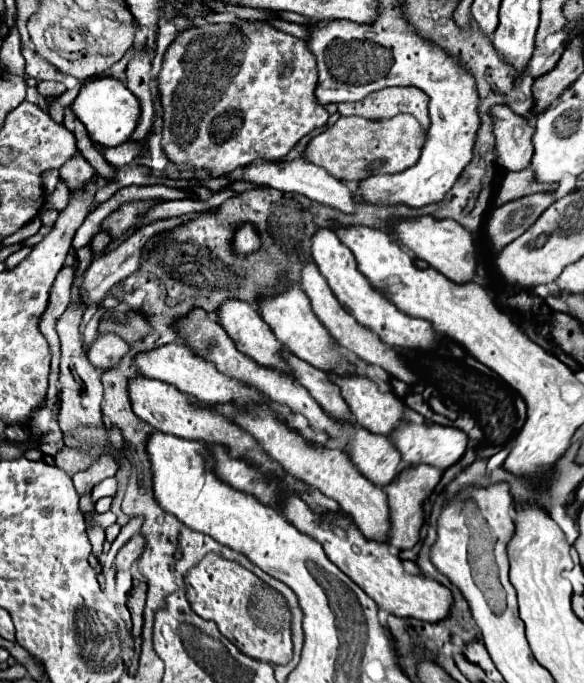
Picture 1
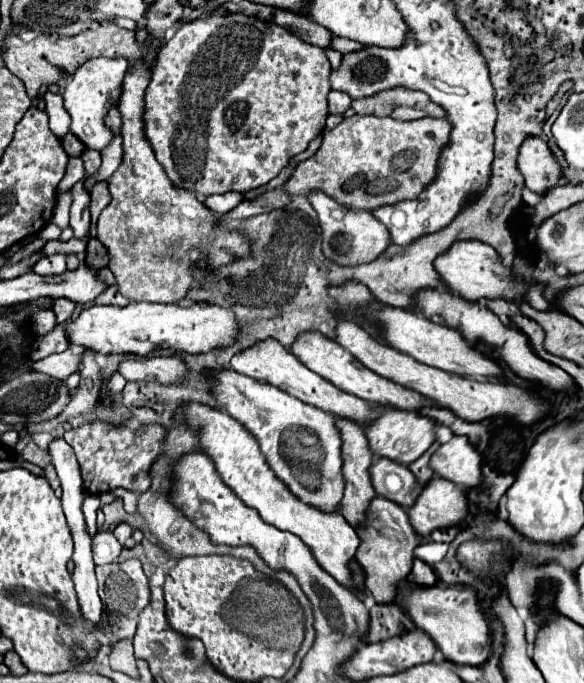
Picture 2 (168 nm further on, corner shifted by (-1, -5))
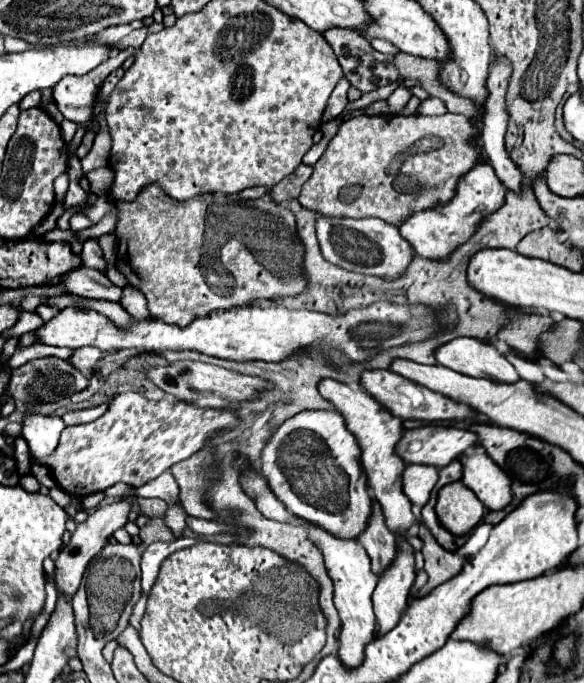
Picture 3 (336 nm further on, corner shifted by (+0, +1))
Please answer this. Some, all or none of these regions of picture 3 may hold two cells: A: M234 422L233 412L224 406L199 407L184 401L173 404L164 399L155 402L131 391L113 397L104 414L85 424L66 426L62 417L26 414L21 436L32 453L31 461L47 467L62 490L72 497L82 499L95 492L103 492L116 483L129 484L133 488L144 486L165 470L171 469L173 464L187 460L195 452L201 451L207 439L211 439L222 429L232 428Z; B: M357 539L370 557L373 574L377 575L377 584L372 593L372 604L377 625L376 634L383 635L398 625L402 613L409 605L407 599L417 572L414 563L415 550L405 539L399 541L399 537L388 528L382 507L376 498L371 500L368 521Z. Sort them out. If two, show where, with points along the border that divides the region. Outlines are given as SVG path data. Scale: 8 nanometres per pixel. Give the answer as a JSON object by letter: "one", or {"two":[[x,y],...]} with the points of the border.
{"A":{"two":[[66,426],[61,431],[58,446],[53,454],[45,458],[32,457]]},"B":{"two":[[398,540],[392,559],[377,575]]}}

